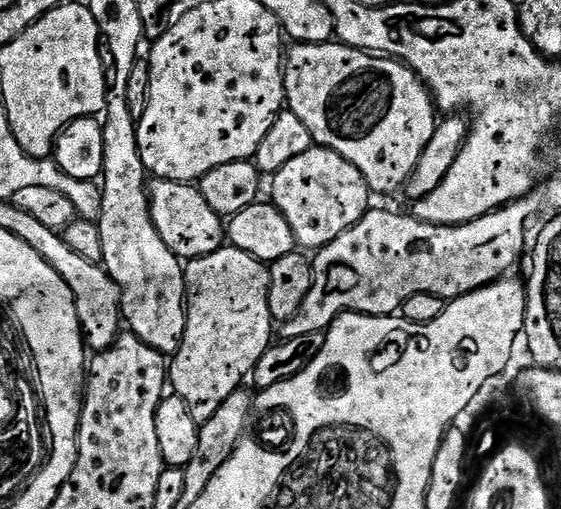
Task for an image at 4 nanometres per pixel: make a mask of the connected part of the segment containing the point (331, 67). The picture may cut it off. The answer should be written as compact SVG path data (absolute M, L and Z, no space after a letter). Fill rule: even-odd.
M339 40L297 42L287 47L284 56L284 100L287 109L292 110L306 128L310 128L313 143L350 160L350 164L362 172L373 195L392 194L399 186L400 189L407 187L408 177L414 172L438 125L438 111L432 92L410 67L394 58L355 50Z

